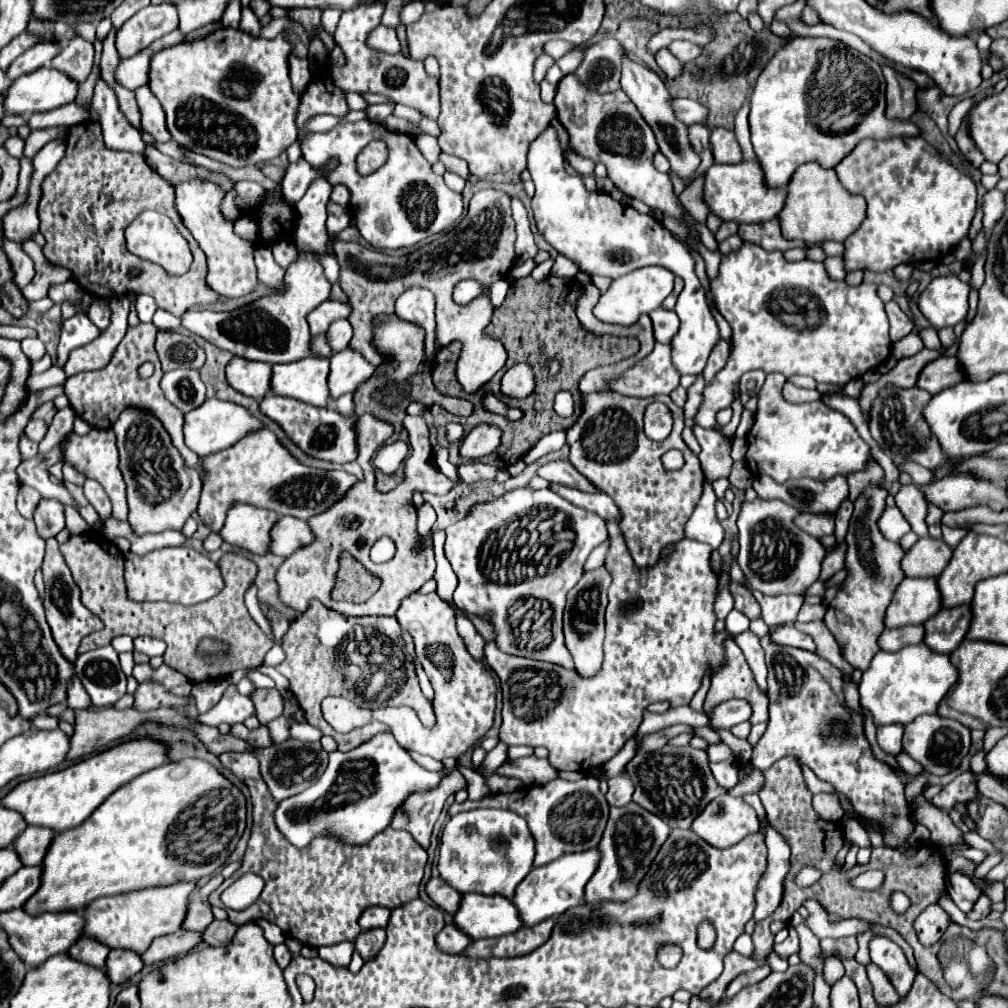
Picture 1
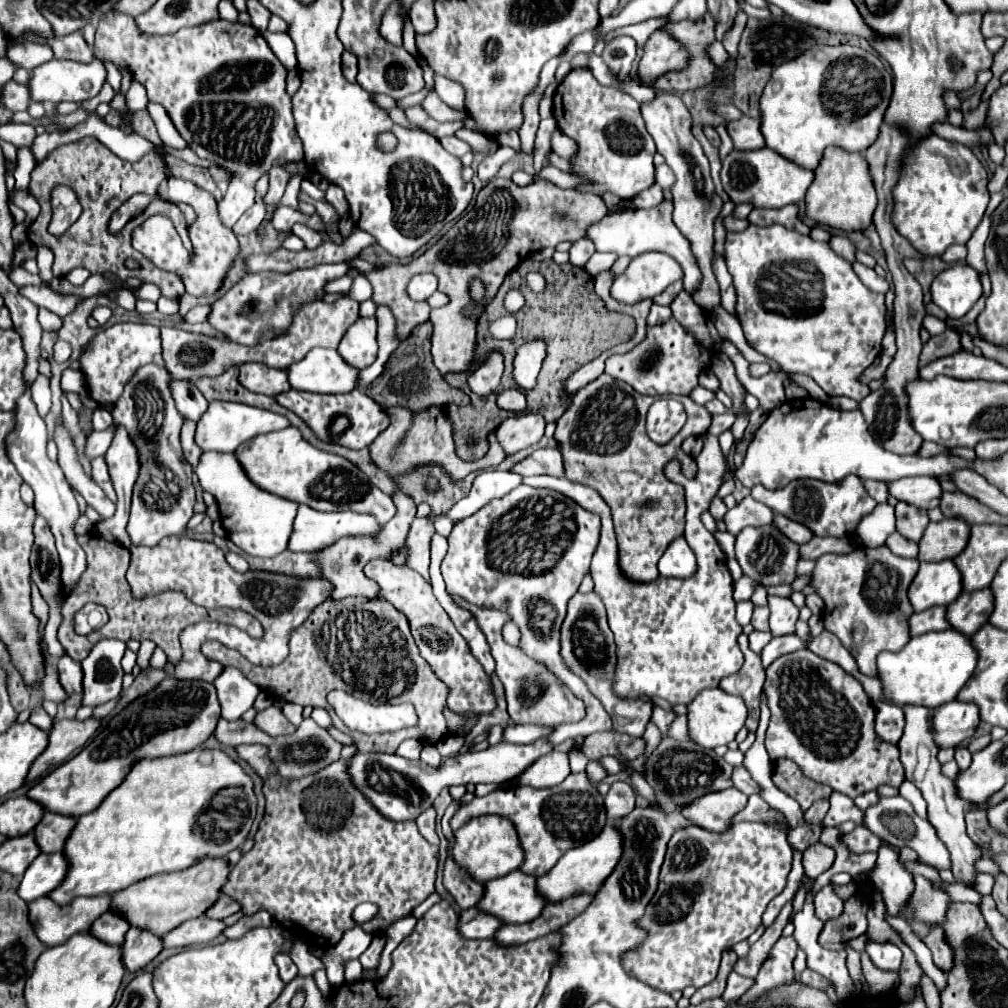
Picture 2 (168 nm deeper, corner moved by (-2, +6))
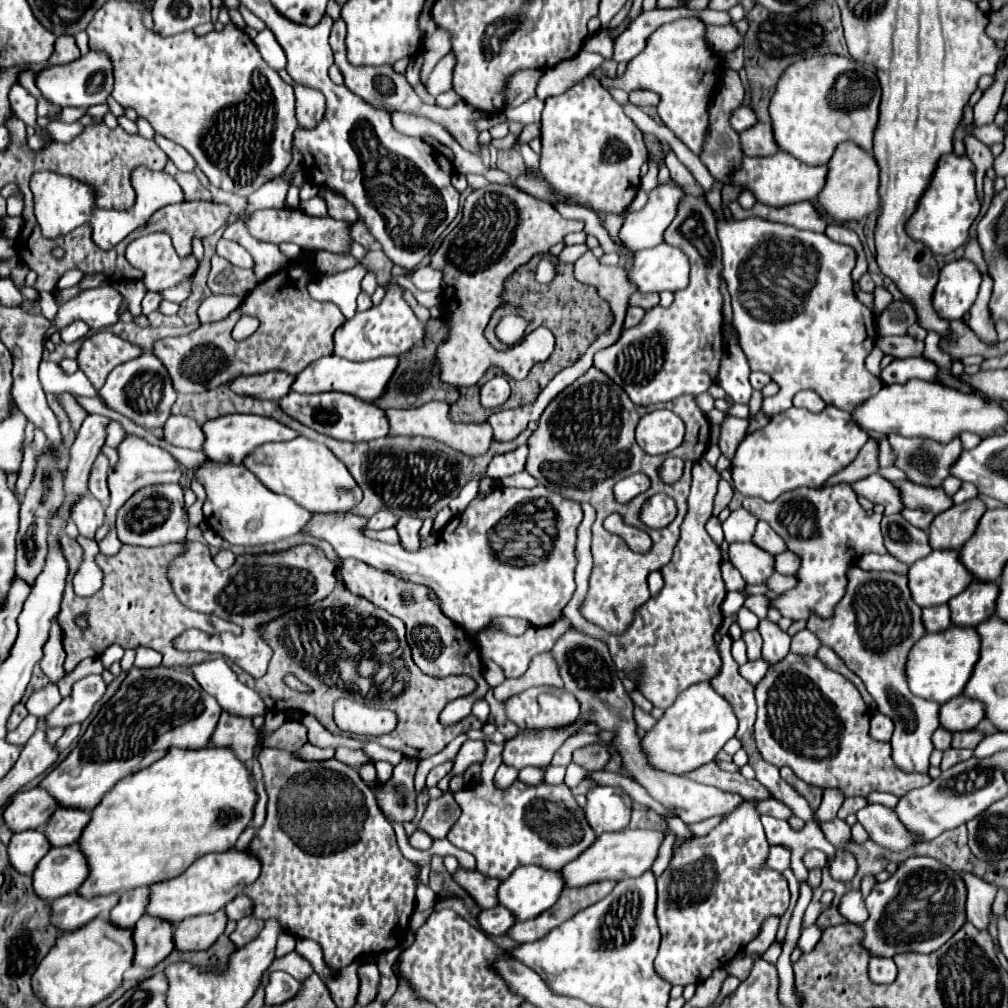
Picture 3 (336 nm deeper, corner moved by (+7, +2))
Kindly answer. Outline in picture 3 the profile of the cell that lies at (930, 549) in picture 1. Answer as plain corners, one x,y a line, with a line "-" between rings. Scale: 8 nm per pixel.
979,497
939,513
929,527
929,545
937,551
959,551
963,543
973,535
983,513
985,503

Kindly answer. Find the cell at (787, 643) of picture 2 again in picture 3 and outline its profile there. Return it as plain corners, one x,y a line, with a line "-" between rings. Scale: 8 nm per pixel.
761,657
761,659
755,659
755,661
747,661
747,663
741,665
739,669
741,669
741,675
743,675
745,679
749,679
753,685
757,685
757,683
765,677
765,673
767,673
767,669
769,669
769,661
765,661
765,659

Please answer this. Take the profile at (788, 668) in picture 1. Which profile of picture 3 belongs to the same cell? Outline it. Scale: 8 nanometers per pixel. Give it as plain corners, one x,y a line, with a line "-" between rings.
789,653
779,663
771,665
767,675
755,687
757,697
757,721
755,721
755,741
761,757
777,767
791,767
793,773
809,785
821,789
853,787
853,791
841,791
845,797
867,797
871,791
887,791
903,797
915,787
931,783
929,775
905,775
895,767
889,751
889,743
881,743
869,737
869,711
863,703
857,687
843,675
827,669
815,657
799,657

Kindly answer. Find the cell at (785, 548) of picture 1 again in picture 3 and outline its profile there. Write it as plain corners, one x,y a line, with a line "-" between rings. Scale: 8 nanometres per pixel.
731,543
729,561
739,569
747,585
761,585
775,573
775,557
755,543

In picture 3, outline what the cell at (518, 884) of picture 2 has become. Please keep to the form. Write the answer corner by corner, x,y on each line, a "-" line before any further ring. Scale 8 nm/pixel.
525,865
525,867
517,867
505,881
501,881
497,889
497,899
499,905
507,907
513,913
515,921
529,921
535,919
541,911
549,909
559,899
561,889
563,889
563,879
559,871
545,871
541,867

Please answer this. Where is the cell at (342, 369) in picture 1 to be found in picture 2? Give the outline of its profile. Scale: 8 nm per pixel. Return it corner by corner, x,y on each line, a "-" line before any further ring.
360,317
356,323
352,323
352,327
348,327
346,335
338,345
338,353
348,365
364,369
374,363
378,353
376,329
376,317

